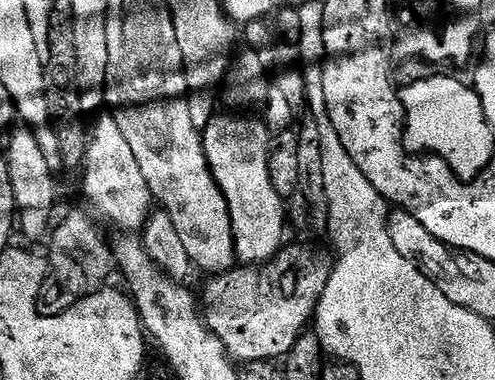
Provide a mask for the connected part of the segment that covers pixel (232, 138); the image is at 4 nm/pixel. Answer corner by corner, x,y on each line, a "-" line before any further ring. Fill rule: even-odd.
229,113
233,115
218,114
203,129
203,142
207,165
215,177
215,181
227,205
233,226
233,249
236,258
245,265
260,265
273,258
283,246
285,231
287,232
286,204
282,195
271,185
271,177
267,169
269,156
269,140
271,131
268,131
257,119
244,119
244,114

